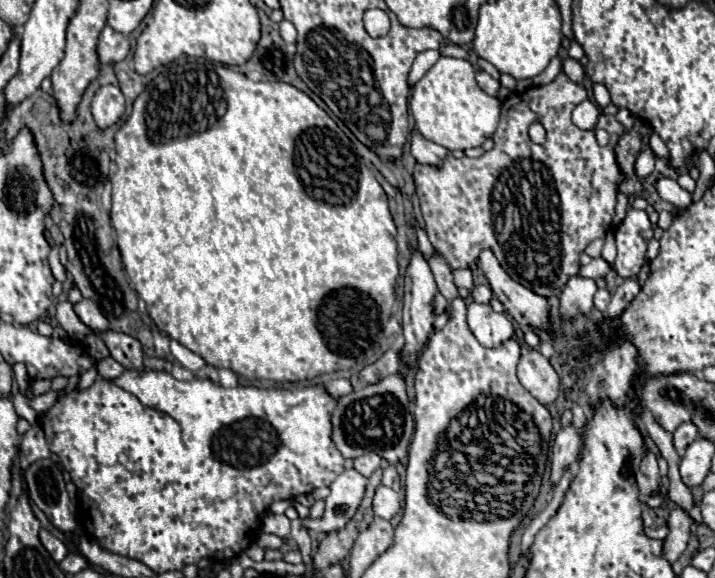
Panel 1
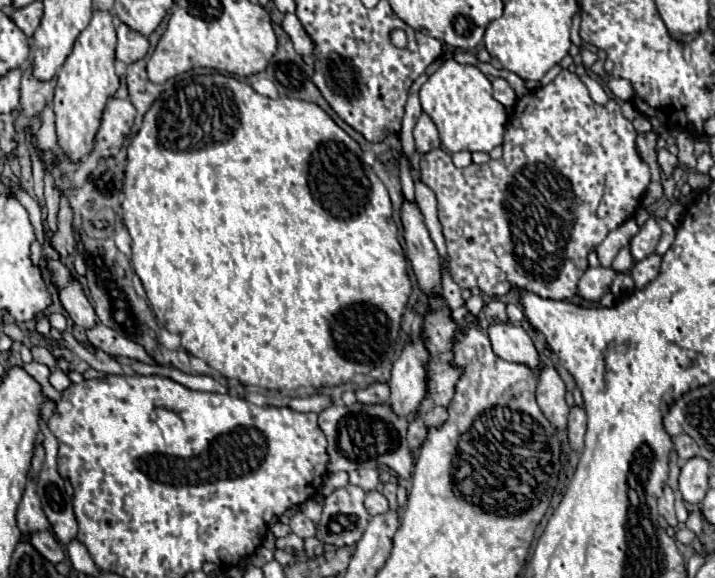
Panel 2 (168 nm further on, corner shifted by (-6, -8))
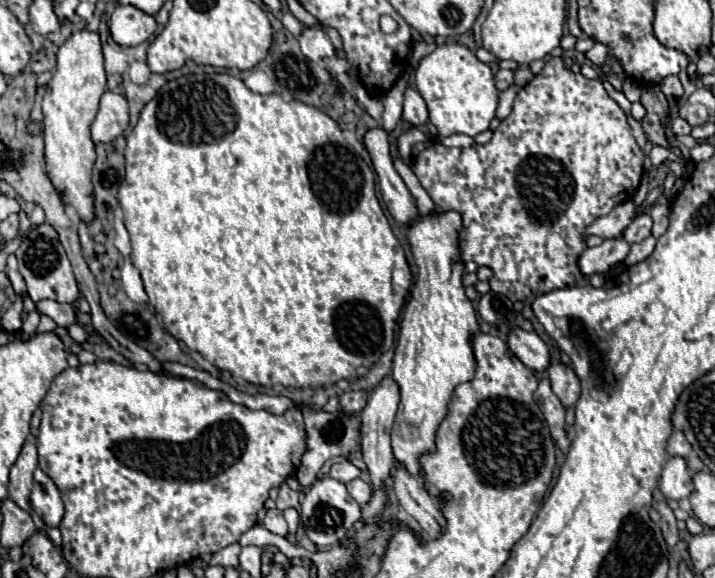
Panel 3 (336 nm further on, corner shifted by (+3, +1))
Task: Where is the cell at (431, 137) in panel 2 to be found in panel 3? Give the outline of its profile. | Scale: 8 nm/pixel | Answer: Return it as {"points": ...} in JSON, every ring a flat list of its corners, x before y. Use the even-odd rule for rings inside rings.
{"points":[[407,87,405,91,405,103,403,103,403,119,407,119,411,125,421,127,427,123,429,115,427,115,427,105,423,101,423,97,413,89]]}

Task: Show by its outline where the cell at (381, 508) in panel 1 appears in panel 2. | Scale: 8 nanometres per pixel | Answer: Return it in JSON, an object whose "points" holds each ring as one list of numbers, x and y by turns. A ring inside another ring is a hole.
{"points":[[374,490,374,492,368,492,366,496,366,510,370,516,378,516,378,514,386,514,390,510,390,504,382,492]]}

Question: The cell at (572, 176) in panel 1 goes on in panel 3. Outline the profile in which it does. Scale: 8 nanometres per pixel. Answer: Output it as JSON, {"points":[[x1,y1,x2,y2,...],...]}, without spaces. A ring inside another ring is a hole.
{"points":[[551,57,543,71,535,75,535,79,531,83,527,83,525,87,521,87,521,91,517,93,517,99,513,103,513,111,507,119,503,119,499,123,499,127,493,131,493,137,489,143,485,145,477,145,473,143,467,149,455,149,455,147,445,147,439,141,425,141,425,143,417,143,413,147,413,173,417,175,419,183,423,185,423,189,429,193,429,197,435,203,437,211,449,211,455,209,463,215,463,231,461,231,461,255,463,261,475,261,481,267,491,267,493,269,493,279,491,283,491,291,497,291,505,297,509,297,511,301,519,301,519,299,527,299,527,297,537,297,555,289,563,289,563,287,573,287,585,281,585,275,579,271,579,257,585,251,585,241,583,241,583,231,597,219,607,215,615,205,623,203,635,195,641,175,643,175,643,151,637,145,633,131,627,123,627,115,623,113,623,109,607,95,607,91,603,89,601,81,593,81,583,77,581,73,573,73,569,69,565,69,563,59,561,57]]}

